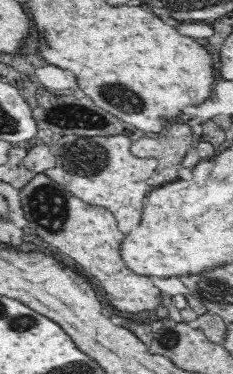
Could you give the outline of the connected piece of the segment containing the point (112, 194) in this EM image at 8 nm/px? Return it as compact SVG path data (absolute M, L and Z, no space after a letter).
M66 135L51 145L55 167L44 173L86 204L110 210L120 232L128 234L140 224L147 193L154 188L147 180L158 166L157 158L134 156L131 144L126 135Z

